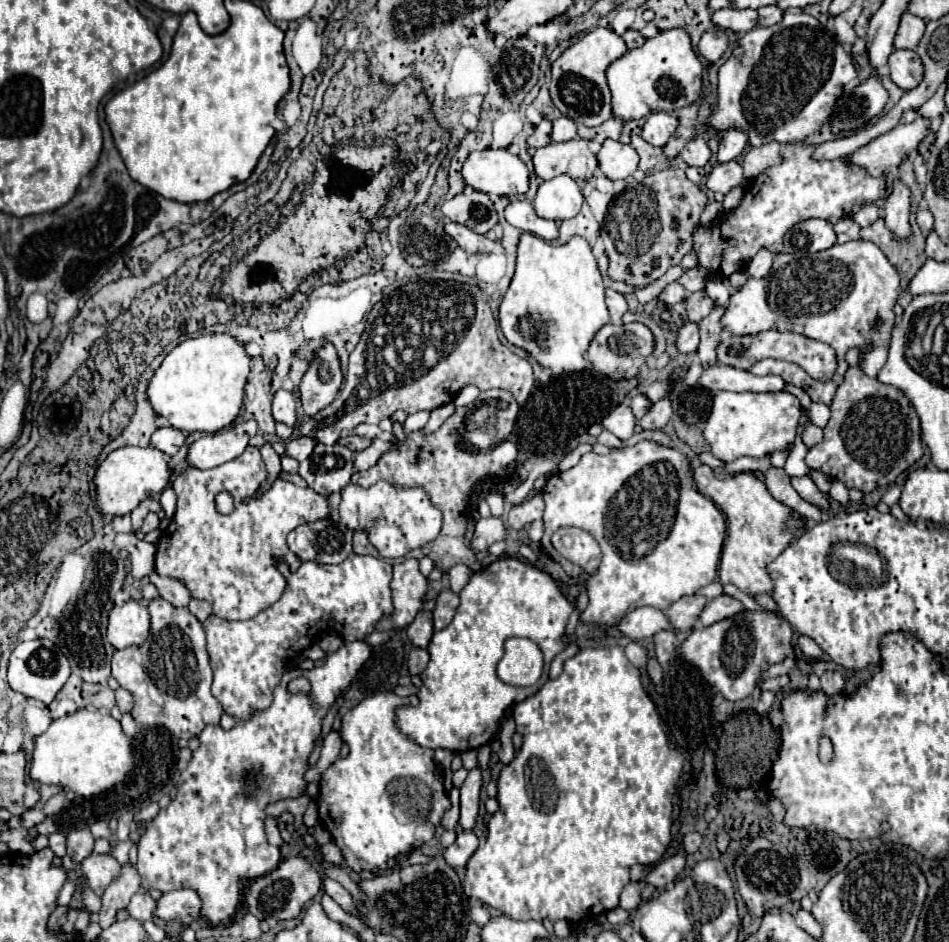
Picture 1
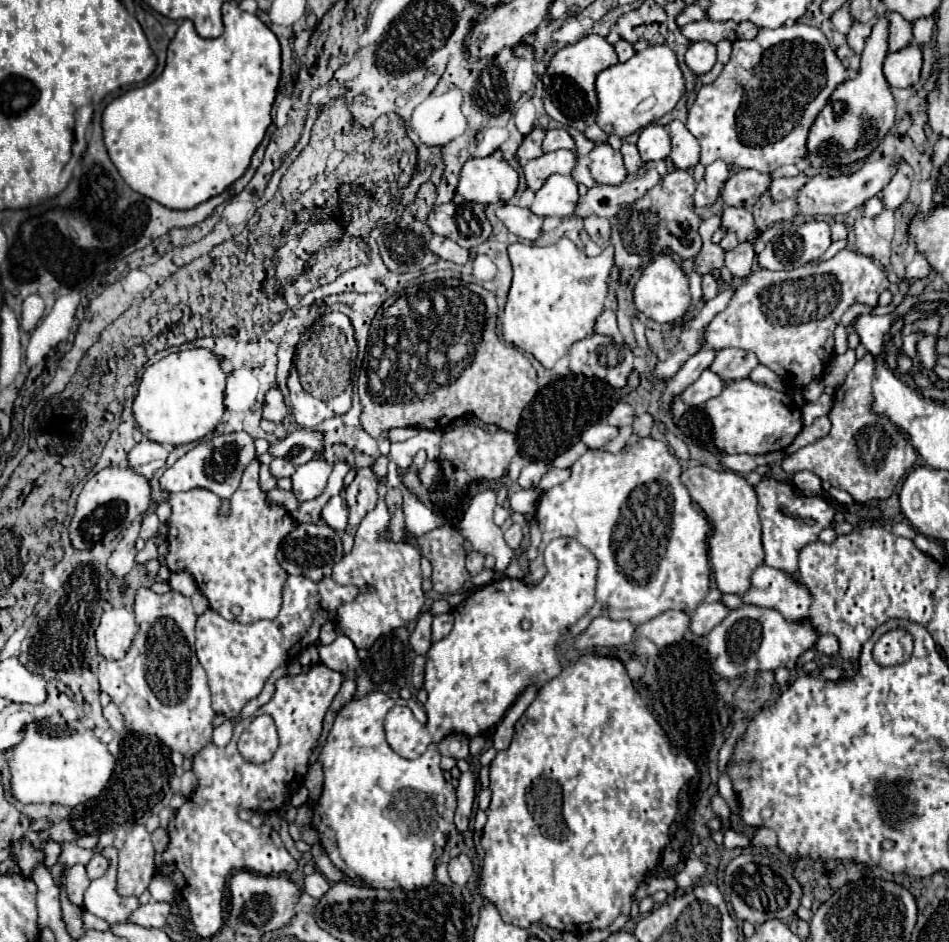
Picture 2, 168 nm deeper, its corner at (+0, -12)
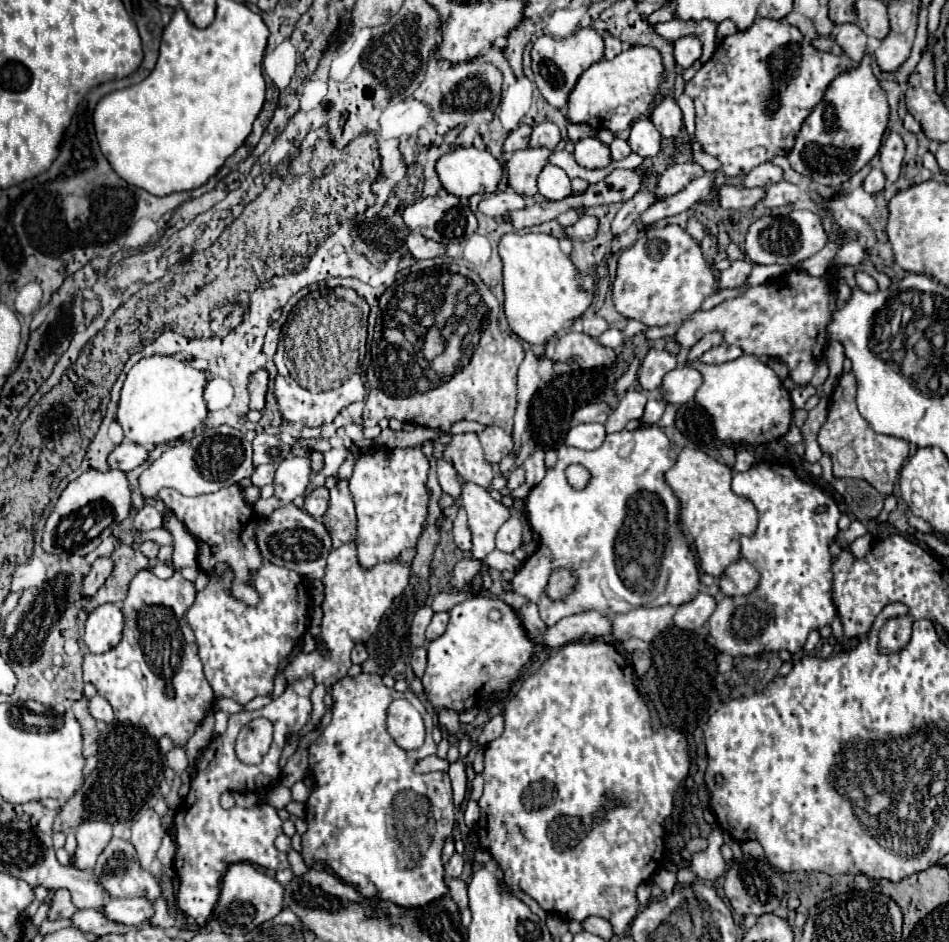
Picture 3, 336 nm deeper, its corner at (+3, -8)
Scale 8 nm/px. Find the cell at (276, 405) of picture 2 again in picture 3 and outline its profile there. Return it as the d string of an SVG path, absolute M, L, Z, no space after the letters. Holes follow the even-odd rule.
M260 369L250 377L250 409L264 411L266 407L266 391L268 391L268 373Z

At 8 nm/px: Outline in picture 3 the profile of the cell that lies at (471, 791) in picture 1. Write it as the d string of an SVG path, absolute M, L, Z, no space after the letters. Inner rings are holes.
M462 761L452 763L450 769L448 769L448 775L450 775L450 781L452 781L452 789L454 789L454 805L460 807L464 797L466 797L466 785L468 785L464 763Z

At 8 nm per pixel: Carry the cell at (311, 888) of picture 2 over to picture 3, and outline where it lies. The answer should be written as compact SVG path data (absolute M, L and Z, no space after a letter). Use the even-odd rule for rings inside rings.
M290 851L290 853L288 853L288 861L290 861L290 867L292 867L292 871L294 871L296 877L300 877L302 873L308 873L308 871L310 871L308 865L304 863L302 855L296 853L296 851Z

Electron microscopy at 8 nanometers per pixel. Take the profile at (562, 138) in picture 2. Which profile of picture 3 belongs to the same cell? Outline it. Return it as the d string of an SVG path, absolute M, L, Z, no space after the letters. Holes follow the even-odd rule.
M540 123L534 127L532 135L530 135L530 147L548 147L554 149L560 143L562 135L558 125L554 123Z

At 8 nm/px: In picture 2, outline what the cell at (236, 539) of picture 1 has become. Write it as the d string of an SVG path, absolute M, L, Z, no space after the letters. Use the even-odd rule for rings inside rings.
M257 459L245 469L227 515L219 513L223 499L207 489L171 493L167 503L171 505L167 567L171 571L189 571L209 599L209 607L229 621L255 623L277 617L281 587L287 579L287 573L277 565L277 545L297 523L289 511L265 501L265 493L259 489Z

